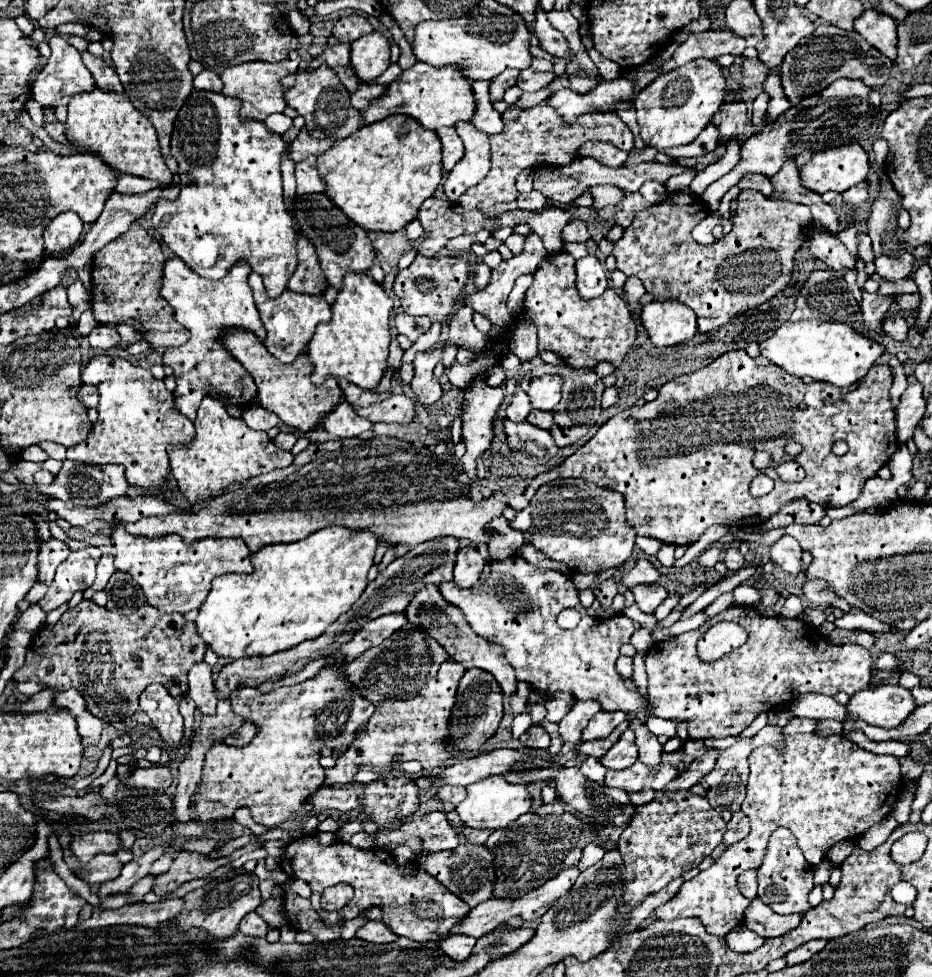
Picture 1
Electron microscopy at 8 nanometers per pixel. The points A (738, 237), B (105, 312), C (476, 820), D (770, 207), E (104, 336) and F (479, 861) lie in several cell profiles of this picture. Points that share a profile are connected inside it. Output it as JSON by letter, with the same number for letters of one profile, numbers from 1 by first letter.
{"A":1,"B":2,"C":3,"D":1,"E":4,"F":5}

